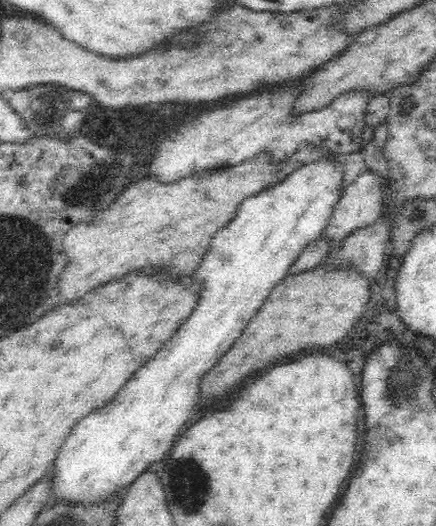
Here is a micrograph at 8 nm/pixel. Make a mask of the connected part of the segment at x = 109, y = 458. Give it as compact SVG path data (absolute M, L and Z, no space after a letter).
M321 150L321 151L320 151L320 153L317 153L317 155L315 155L315 157L313 157L313 159L307 159L307 161L303 161L303 163L301 163L301 164L298 164L298 165L297 165L297 166L296 166L296 167L295 167L295 168L293 168L293 171L291 171L291 172L289 172L289 173L287 173L287 176L285 176L285 177L284 177L284 178L283 178L283 179L281 179L281 180L280 180L280 181L279 181L279 182L277 182L277 183L275 183L275 185L269 185L269 187L265 187L265 189L261 189L261 191L257 191L257 193L253 193L253 194L252 194L252 195L249 195L249 197L245 197L245 199L241 199L241 201L239 201L239 203L237 203L237 205L235 205L235 209L233 209L233 217L231 217L231 219L229 219L229 221L227 221L227 223L225 223L225 225L223 225L223 227L220 227L220 228L219 228L219 229L217 229L217 231L216 231L216 232L215 232L215 233L211 233L211 237L209 237L209 241L207 241L207 247L205 247L205 251L203 251L203 253L201 253L201 255L199 255L199 257L201 257L201 259L199 259L199 265L197 265L197 267L195 267L195 269L193 269L193 273L191 273L191 277L189 277L189 279L187 279L187 285L189 285L189 287L193 287L193 285L197 285L197 289L195 289L195 291L197 291L197 293L195 293L195 307L193 307L193 308L192 308L192 309L191 309L191 313L189 313L189 316L188 316L188 317L185 317L185 321L183 321L183 323L181 323L181 325L179 325L179 327L177 327L177 330L176 330L176 331L175 331L175 332L174 332L174 333L173 333L173 337L169 337L169 339L167 339L167 341L165 341L165 344L164 344L164 345L161 345L161 349L159 349L159 351L157 351L157 352L156 352L156 353L155 353L155 354L154 354L154 355L153 355L153 356L152 356L152 357L149 357L149 360L147 360L147 361L145 361L145 365L140 365L140 367L141 367L141 369L137 369L137 373L133 373L133 375L131 375L131 379L129 379L129 381L127 381L127 383L125 383L125 385L123 385L123 387L121 387L121 389L119 389L119 391L117 391L117 393L115 393L115 395L113 395L113 399L111 399L111 403L109 403L109 405L105 405L105 407L101 407L101 409L97 409L97 411L93 411L93 413L91 413L91 415L89 415L89 417L85 417L85 421L79 421L79 425L77 425L77 429L73 429L73 435L71 435L71 437L69 437L69 439L67 439L67 443L65 443L65 445L63 445L63 449L61 449L61 453L59 453L59 457L57 457L57 461L55 461L55 463L57 463L57 471L59 471L59 473L57 473L57 481L56 481L56 482L55 482L55 489L54 489L54 495L55 495L55 497L53 497L53 499L51 499L51 500L49 500L49 501L48 501L48 505L51 505L51 503L53 503L53 500L54 500L54 499L55 499L55 498L56 498L56 497L61 497L61 495L65 495L65 496L66 496L66 497L80 497L80 500L81 500L81 501L83 501L83 499L97 499L97 497L103 497L103 495L107 495L107 493L111 493L111 491L113 491L113 489L117 489L117 487L121 487L121 485L123 485L123 483L127 483L127 485L128 485L128 484L129 484L129 483L130 483L130 482L131 482L131 481L132 481L132 480L133 480L133 479L134 479L134 478L135 478L135 475L138 475L138 474L141 474L141 473L142 473L142 472L143 472L143 471L145 471L145 470L144 470L144 469L145 469L145 467L146 467L146 466L147 466L147 465L149 465L149 464L152 464L152 463L155 463L155 461L157 461L157 459L163 459L163 458L164 458L164 457L165 457L165 456L166 456L166 455L167 455L167 454L168 454L168 453L169 453L169 452L170 452L170 447L172 447L172 444L173 444L173 442L174 442L174 440L175 440L175 439L176 439L176 438L177 438L177 437L178 437L178 434L179 434L179 433L180 433L180 432L181 432L181 430L182 430L182 427L183 427L183 425L184 425L184 424L185 424L185 423L186 423L186 421L187 421L187 420L188 420L188 419L189 419L189 416L190 416L190 413L191 413L191 412L193 412L193 411L194 411L194 409L196 409L196 408L198 408L198 407L199 407L199 406L200 406L200 401L199 401L199 398L200 398L200 397L201 397L201 396L200 396L200 393L201 393L201 381L203 381L203 377L205 377L205 375L207 375L207 373L209 373L209 372L210 372L210 371L211 371L211 370L212 370L212 369L213 369L213 368L214 368L214 367L215 367L215 365L217 365L217 362L218 362L218 361L219 361L219 360L221 360L221 357L223 357L223 355L225 355L225 353L227 353L227 351L228 351L228 349L229 349L229 348L232 348L232 346L233 346L233 343L235 343L235 341L236 341L236 340L237 340L237 339L238 339L238 338L239 338L239 337L240 337L240 336L241 336L241 333L243 333L243 331L244 331L244 330L245 330L245 327L246 327L246 326L247 326L247 325L248 325L248 324L249 324L249 321L251 321L251 319L252 319L252 318L253 318L253 317L254 317L254 316L255 316L255 313L256 313L256 312L257 312L257 309L260 309L260 305L261 305L261 304L262 304L262 303L263 303L263 301L264 301L264 299L265 299L265 297L267 297L267 296L268 296L268 295L269 295L269 292L270 292L270 291L271 291L271 290L272 290L272 289L273 289L273 288L274 288L274 287L275 287L275 284L276 284L276 283L279 283L279 281L281 281L281 280L282 280L282 279L283 279L283 278L284 278L284 277L285 277L285 276L286 276L286 275L287 275L287 274L288 274L288 273L289 273L289 272L290 272L290 269L291 269L291 268L292 268L292 267L293 267L293 264L294 264L294 263L297 263L297 260L298 260L298 259L299 259L299 256L300 256L300 255L301 255L301 253L303 253L303 250L304 250L304 249L305 249L305 248L306 248L306 247L307 247L307 244L308 244L308 243L311 243L311 242L312 242L312 241L313 241L313 240L314 240L314 239L317 239L317 238L318 238L318 237L321 237L321 236L322 236L322 234L323 234L323 233L324 233L324 232L325 232L325 229L326 229L326 227L327 227L327 226L328 226L328 225L329 225L329 224L330 224L330 221L331 221L331 220L332 220L332 219L331 219L331 216L332 216L332 215L333 215L333 212L334 212L334 211L335 211L335 208L336 208L336 205L337 205L337 204L338 204L338 203L339 203L339 200L340 200L340 199L341 199L341 196L342 196L342 195L343 195L343 189L345 189L345 158L344 158L344 156L345 156L345 154L335 154L335 153L330 153L330 152L327 152L327 150Z

